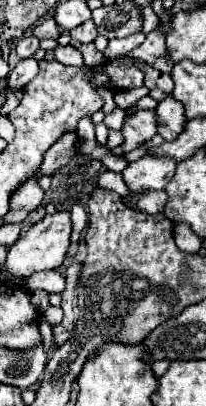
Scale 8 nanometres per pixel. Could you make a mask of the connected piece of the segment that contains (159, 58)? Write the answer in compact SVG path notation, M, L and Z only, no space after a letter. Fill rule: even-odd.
M161 23L147 35L147 39L143 41L143 45L139 45L137 49L133 49L129 53L129 57L137 59L137 61L143 61L143 63L149 63L151 67L163 71L163 73L171 73L173 69L173 61L169 61L165 57L167 53L167 47L165 47L165 35L161 33Z

